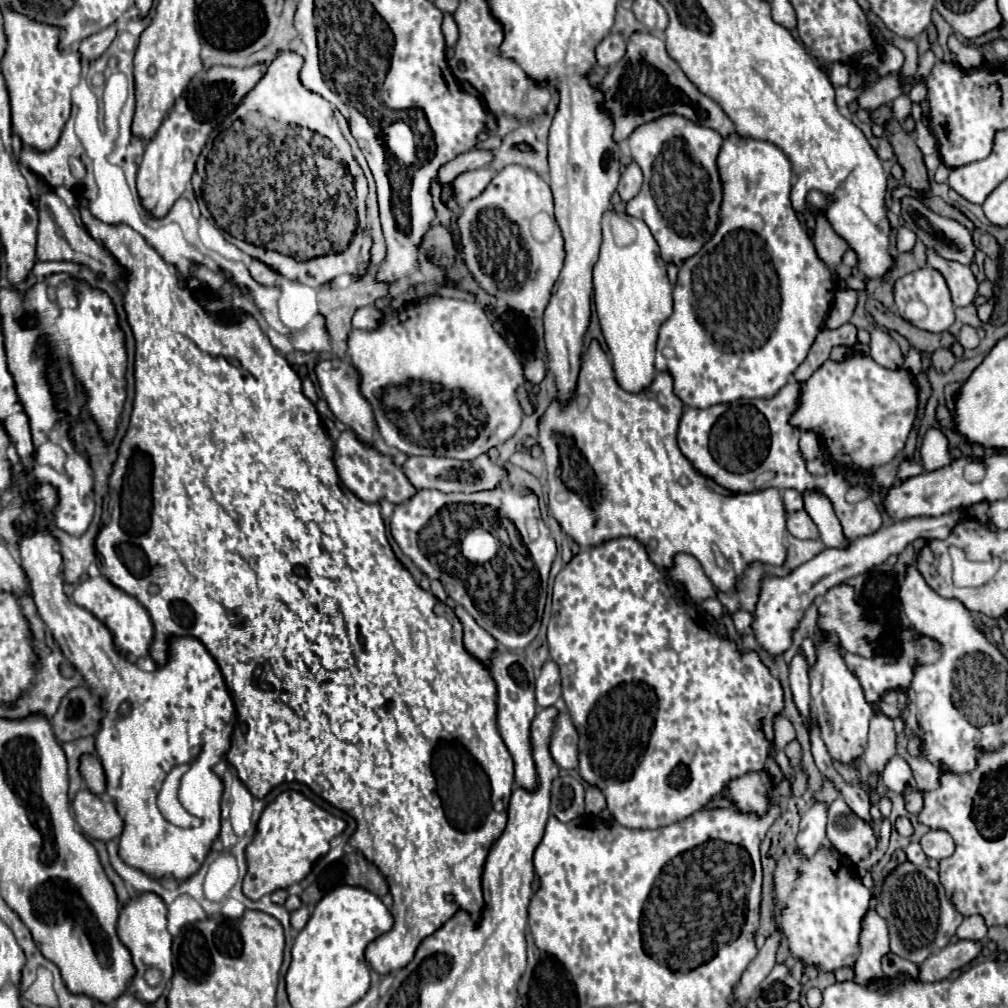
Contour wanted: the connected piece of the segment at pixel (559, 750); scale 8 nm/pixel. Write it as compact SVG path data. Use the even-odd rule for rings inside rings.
M561 712L555 722L555 730L551 736L551 756L555 758L559 768L573 770L577 768L577 730L567 712Z

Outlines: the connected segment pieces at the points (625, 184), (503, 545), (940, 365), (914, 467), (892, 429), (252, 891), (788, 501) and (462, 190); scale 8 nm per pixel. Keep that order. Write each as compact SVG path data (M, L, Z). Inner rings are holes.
M631 162L631 164L625 168L625 172L623 172L621 180L619 180L617 192L619 192L621 200L623 200L623 202L629 202L633 196L637 196L637 192L641 190L641 184L643 184L641 168L639 168L635 162Z
M501 486L475 494L443 494L439 490L419 490L407 504L395 506L391 534L399 548L429 576L441 580L447 594L461 604L475 622L485 628L507 650L523 650L537 636L547 596L547 578L557 548L549 528L539 514L537 496L529 490L507 492ZM537 518L539 538L531 540L525 522Z
M945 348L935 350L933 356L931 356L931 364L933 364L933 368L935 368L937 372L947 372L947 370L951 370L955 362L957 362L957 358L953 356L953 352L951 352L951 350L945 350Z
M903 460L899 464L899 472L897 472L897 478L899 480L905 480L905 478L911 478L911 476L917 476L917 474L923 474L925 470L921 468L921 464L915 464L915 462L909 462L909 460Z
M849 354L845 360L825 360L813 376L803 382L801 396L797 404L797 412L789 418L789 424L799 428L801 432L815 432L823 448L827 452L827 460L833 468L861 468L861 470L873 470L877 466L883 466L891 462L907 442L907 436L911 432L915 414L917 414L917 386L915 378L909 370L887 370L879 366L871 356L867 354Z
M281 792L271 804L265 806L253 842L247 846L247 874L243 878L243 894L251 900L259 900L265 894L273 894L277 888L289 888L301 882L313 862L329 852L329 842L335 834L341 834L345 822L335 818L301 792Z
M783 490L783 504L785 504L785 512L787 514L803 510L801 492L797 492L797 490Z
M479 168L479 170L469 170L469 172L463 172L459 174L451 186L453 186L453 198L457 202L459 208L463 208L471 198L479 196L487 184L491 182L495 172L487 170L487 168Z

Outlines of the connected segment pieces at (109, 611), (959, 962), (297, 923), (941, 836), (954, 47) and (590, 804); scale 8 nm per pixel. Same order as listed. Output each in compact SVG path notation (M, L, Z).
M93 576L83 582L79 582L73 590L73 600L81 608L95 614L115 636L115 646L123 654L131 654L135 658L141 658L149 652L149 644L153 640L153 624L147 614L147 610L127 592L113 586L105 576Z
M959 940L955 944L949 944L939 954L929 956L929 960L923 960L919 964L917 980L921 980L921 982L945 980L953 970L959 970L965 964L969 964L979 952L981 952L979 942Z
M307 906L297 908L295 912L291 912L291 928L293 928L295 932L299 932L299 930L307 924L309 916L311 916L311 912L309 912L309 908L307 908Z
M929 830L921 838L921 848L923 848L923 852L929 858L943 860L943 858L947 858L947 856L953 854L955 844L953 844L953 838L951 838L949 832L945 832L945 830Z
M949 34L947 46L949 46L949 50L957 56L961 68L965 68L967 72L971 72L973 68L979 68L979 66L983 64L983 54L981 54L977 48L973 48L973 46L961 44L955 34Z
M591 786L587 792L585 792L585 806L587 806L587 812L597 816L603 808L605 808L605 796L601 794L599 788Z

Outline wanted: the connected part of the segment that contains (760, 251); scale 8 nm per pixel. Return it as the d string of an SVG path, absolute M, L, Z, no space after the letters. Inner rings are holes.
M731 134L717 156L723 184L721 224L697 256L681 264L673 286L673 314L661 326L655 368L673 376L675 394L691 408L709 408L739 398L771 398L785 384L807 352L829 314L835 282L791 206L791 162L771 142Z

